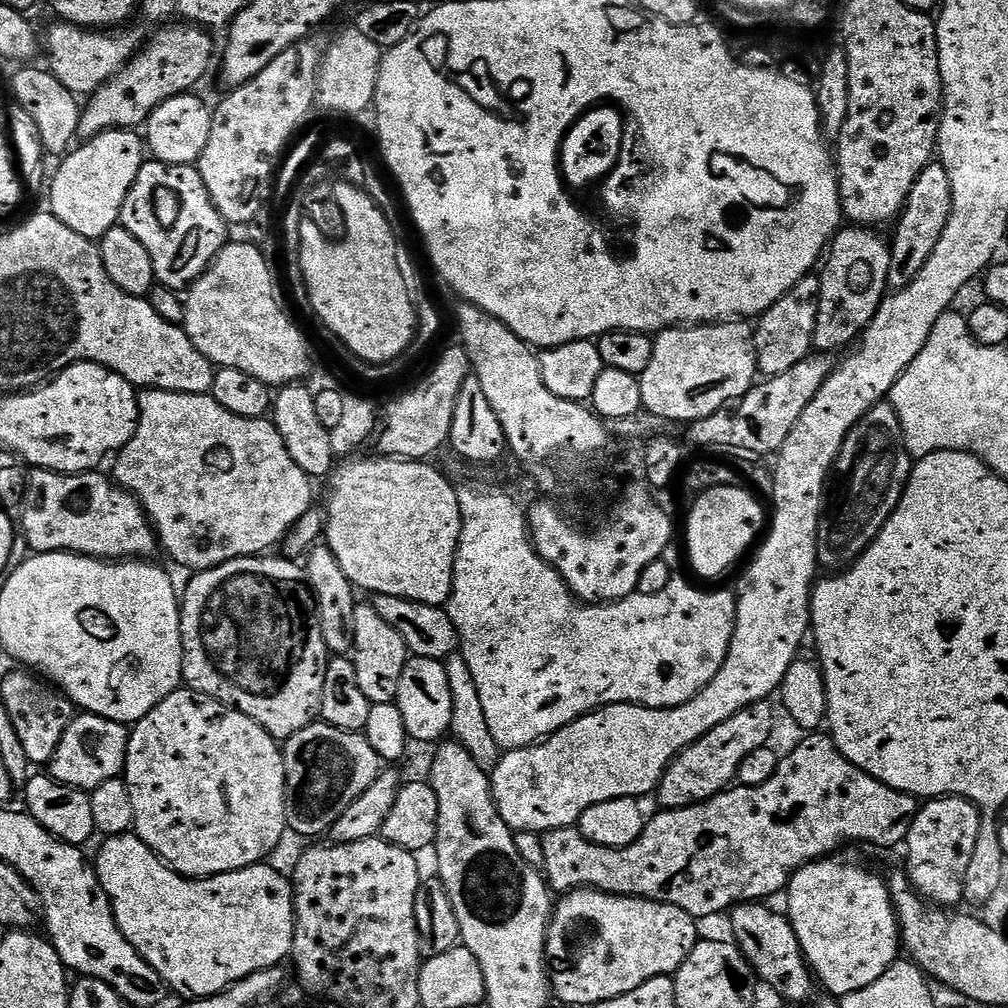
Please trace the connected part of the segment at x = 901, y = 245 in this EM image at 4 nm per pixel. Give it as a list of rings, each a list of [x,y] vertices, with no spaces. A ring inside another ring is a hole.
[[[933,162],[927,164],[918,174],[914,186],[910,190],[908,200],[904,204],[904,211],[900,213],[895,221],[896,233],[890,236],[890,274],[888,275],[889,289],[905,288],[914,282],[918,270],[926,266],[926,258],[938,246],[942,238],[942,230],[946,230],[946,222],[950,218],[952,209],[952,187],[946,170],[939,164]]]

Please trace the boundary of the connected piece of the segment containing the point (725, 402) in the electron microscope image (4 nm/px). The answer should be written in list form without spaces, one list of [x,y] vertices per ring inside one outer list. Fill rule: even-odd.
[[[744,322],[665,328],[655,333],[654,358],[640,377],[643,411],[660,420],[701,420],[741,400],[758,380],[753,329]]]

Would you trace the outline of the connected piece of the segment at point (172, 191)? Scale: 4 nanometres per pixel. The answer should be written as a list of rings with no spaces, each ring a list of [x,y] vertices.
[[[145,162],[138,178],[134,178],[122,206],[119,227],[130,230],[130,234],[146,246],[150,262],[154,262],[157,281],[177,290],[187,289],[207,272],[230,232],[222,214],[212,204],[199,167],[159,162]]]

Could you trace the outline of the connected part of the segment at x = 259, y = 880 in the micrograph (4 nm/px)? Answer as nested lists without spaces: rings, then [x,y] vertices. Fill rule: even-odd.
[[[135,834],[109,836],[103,843],[104,845],[101,846],[100,853],[97,854],[96,860],[94,856],[94,867],[96,869],[96,877],[106,890],[108,900],[112,904],[112,914],[116,925],[120,927],[122,934],[130,942],[130,946],[134,946],[134,950],[138,950],[138,954],[156,971],[171,991],[173,988],[174,991],[181,992],[184,998],[199,998],[201,996],[209,996],[210,994],[218,994],[222,990],[229,988],[234,982],[238,982],[238,978],[246,978],[246,974],[254,974],[255,972],[261,972],[267,968],[275,968],[283,965],[285,961],[291,957],[292,943],[294,942],[294,926],[296,925],[296,911],[294,910],[294,902],[292,901],[294,889],[291,879],[289,879],[285,873],[283,876],[278,869],[271,868],[271,863],[261,862],[251,864],[248,868],[234,870],[226,874],[218,874],[217,876],[189,878],[181,876],[178,872],[173,872],[172,869],[169,868],[151,848],[145,846],[144,843],[140,841],[140,837]]]

